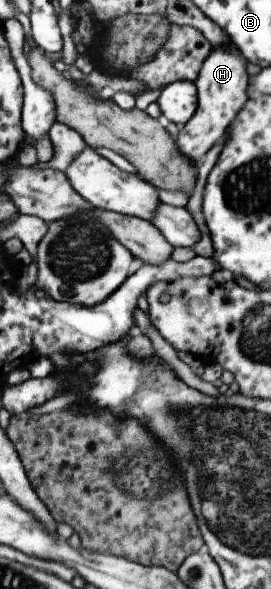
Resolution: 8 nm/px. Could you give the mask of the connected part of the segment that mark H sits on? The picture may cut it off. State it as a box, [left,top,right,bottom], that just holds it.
[173,44,247,165]

